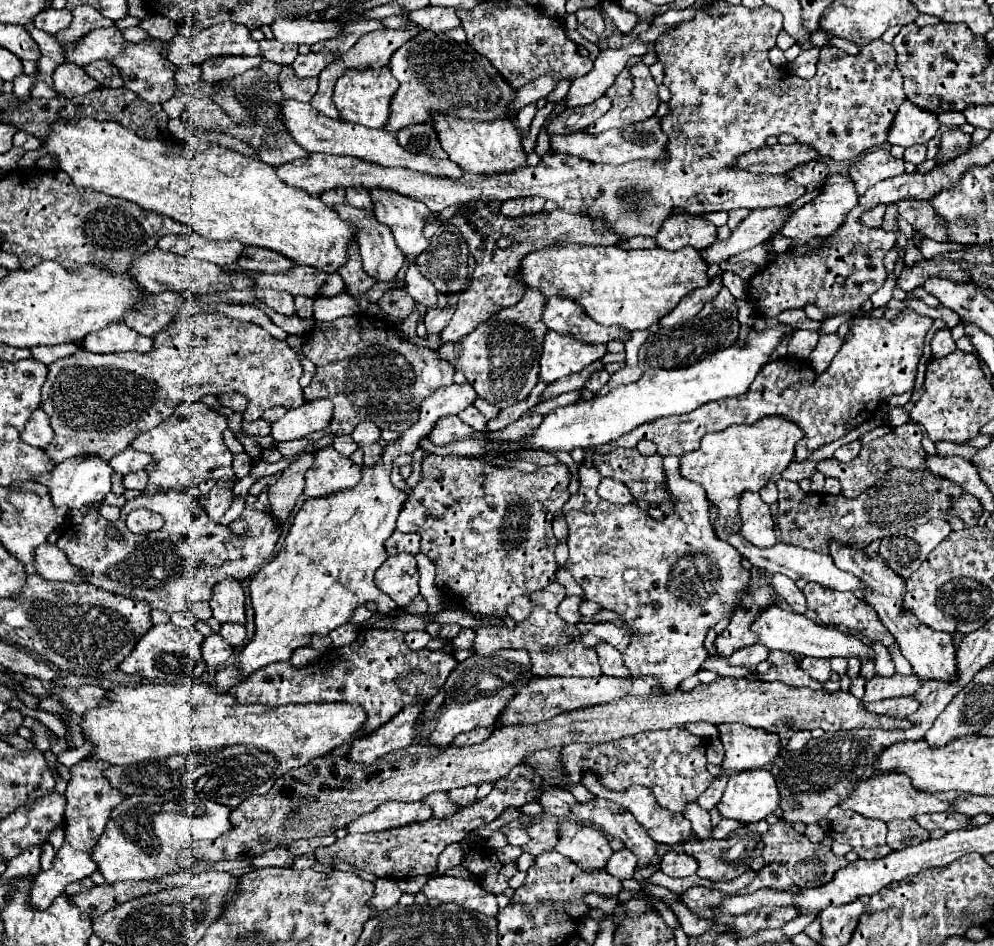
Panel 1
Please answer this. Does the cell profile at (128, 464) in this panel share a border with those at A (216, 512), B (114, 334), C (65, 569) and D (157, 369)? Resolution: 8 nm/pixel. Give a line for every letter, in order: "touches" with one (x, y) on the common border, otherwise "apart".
A: apart
B: apart
C: apart
D: touches (119, 453)

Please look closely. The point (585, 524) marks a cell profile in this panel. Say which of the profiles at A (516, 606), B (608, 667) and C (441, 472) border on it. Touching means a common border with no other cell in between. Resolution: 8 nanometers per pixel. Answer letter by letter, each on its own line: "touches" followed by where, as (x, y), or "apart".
A: apart
B: touches (624, 664)
C: touches (564, 504)

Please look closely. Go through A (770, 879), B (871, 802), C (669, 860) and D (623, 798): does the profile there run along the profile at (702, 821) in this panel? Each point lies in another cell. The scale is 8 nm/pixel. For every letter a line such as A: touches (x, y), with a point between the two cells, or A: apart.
A: apart
B: apart
C: apart
D: touches (688, 821)

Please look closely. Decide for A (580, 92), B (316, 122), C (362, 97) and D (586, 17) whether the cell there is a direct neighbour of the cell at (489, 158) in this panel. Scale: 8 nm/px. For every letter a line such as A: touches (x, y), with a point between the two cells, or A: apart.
A: apart
B: touches (457, 164)
C: apart
D: apart

